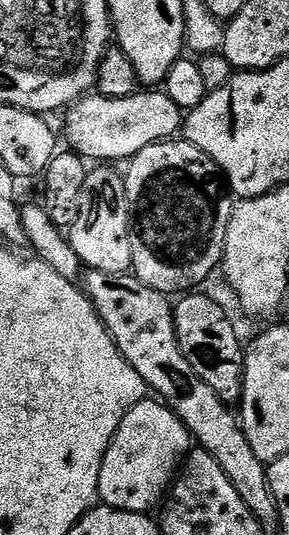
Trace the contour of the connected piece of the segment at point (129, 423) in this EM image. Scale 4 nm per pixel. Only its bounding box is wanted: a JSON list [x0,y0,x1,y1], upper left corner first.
[98,398,192,513]

